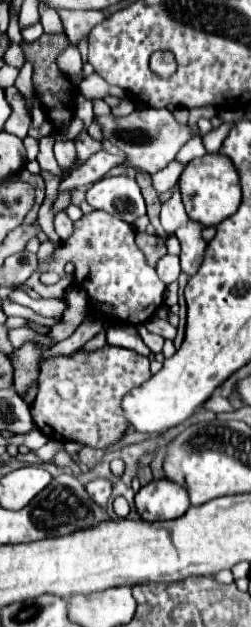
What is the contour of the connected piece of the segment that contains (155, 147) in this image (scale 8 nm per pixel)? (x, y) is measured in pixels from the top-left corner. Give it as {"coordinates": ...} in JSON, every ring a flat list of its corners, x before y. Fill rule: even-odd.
{"coordinates":[[143,108,131,112,125,118,107,114,107,116,95,116,95,120,103,130,103,138,127,154,127,164,151,174,165,168,175,158,179,148,191,138,187,124,185,126,177,124,177,120,167,108]]}

